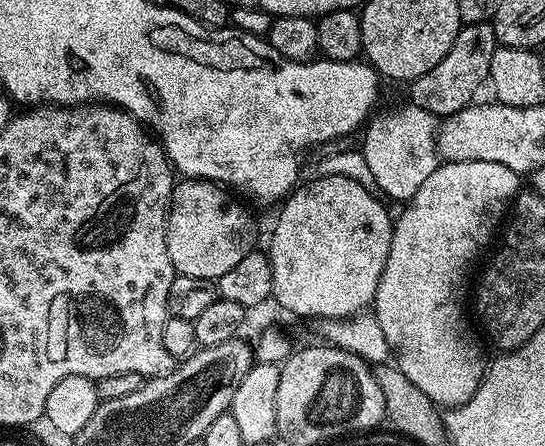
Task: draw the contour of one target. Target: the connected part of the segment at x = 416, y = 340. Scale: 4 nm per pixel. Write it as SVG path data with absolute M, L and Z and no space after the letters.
M490 160L444 162L423 181L418 192L414 192L406 202L400 218L398 214L395 219L390 254L386 256L386 266L378 280L374 315L389 341L395 365L399 366L406 380L410 380L414 388L422 388L422 392L426 392L437 407L451 408L466 404L484 378L484 350L471 324L464 319L464 297L470 294L468 273L480 250L493 245L516 195L522 189L520 182L521 175L506 168L506 164L496 164Z

